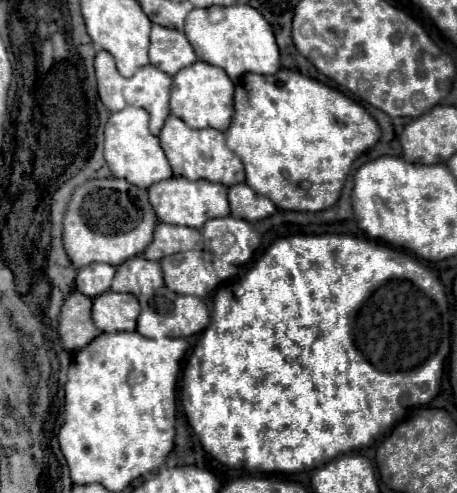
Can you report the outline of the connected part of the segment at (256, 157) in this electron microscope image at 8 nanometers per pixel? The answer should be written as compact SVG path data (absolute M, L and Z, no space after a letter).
M280 68L272 76L244 74L240 78L234 94L234 120L224 136L228 148L232 148L232 152L244 162L246 184L252 190L268 196L280 210L318 212L338 202L352 162L378 142L380 126L346 94L296 70Z

